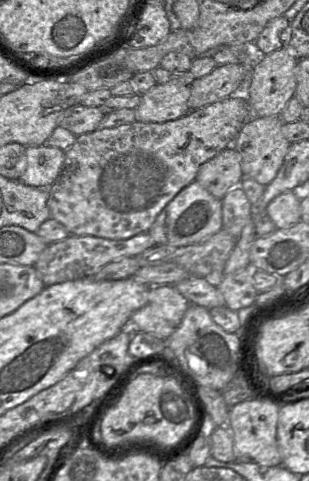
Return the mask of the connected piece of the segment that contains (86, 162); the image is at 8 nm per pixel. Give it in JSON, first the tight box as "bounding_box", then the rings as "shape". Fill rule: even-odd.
{"bounding_box":[47,92,250,239],"shape":[[[233,92],[226,99],[189,111],[177,120],[164,123],[134,121],[78,135],[74,144],[64,151],[65,160],[59,176],[47,188],[50,217],[60,222],[70,235],[76,236],[128,239],[148,232],[166,205],[196,179],[200,166],[231,146],[250,118],[247,101]]]}

